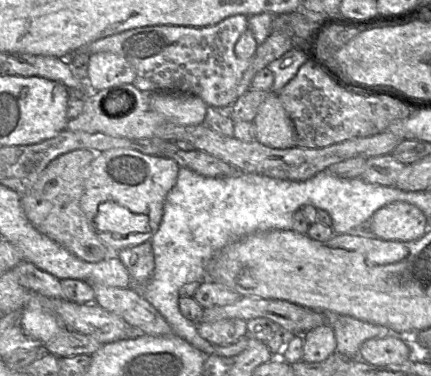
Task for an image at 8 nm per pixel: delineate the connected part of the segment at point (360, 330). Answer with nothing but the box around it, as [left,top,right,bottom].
[327,314,390,359]

